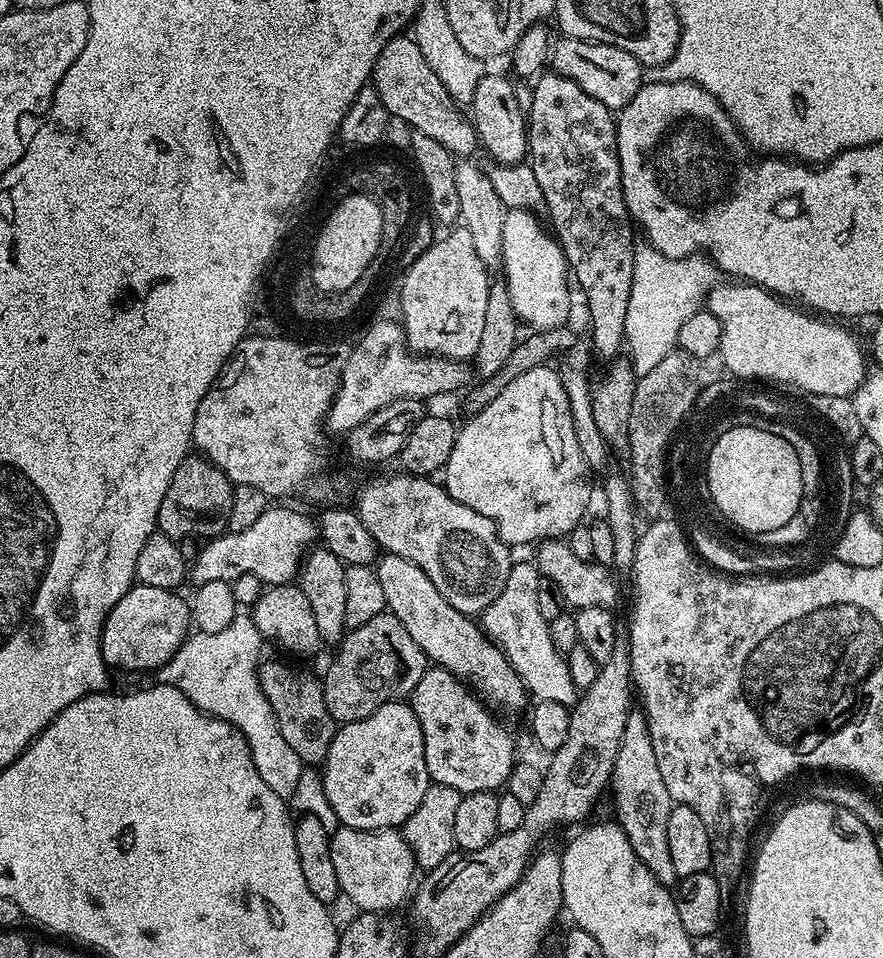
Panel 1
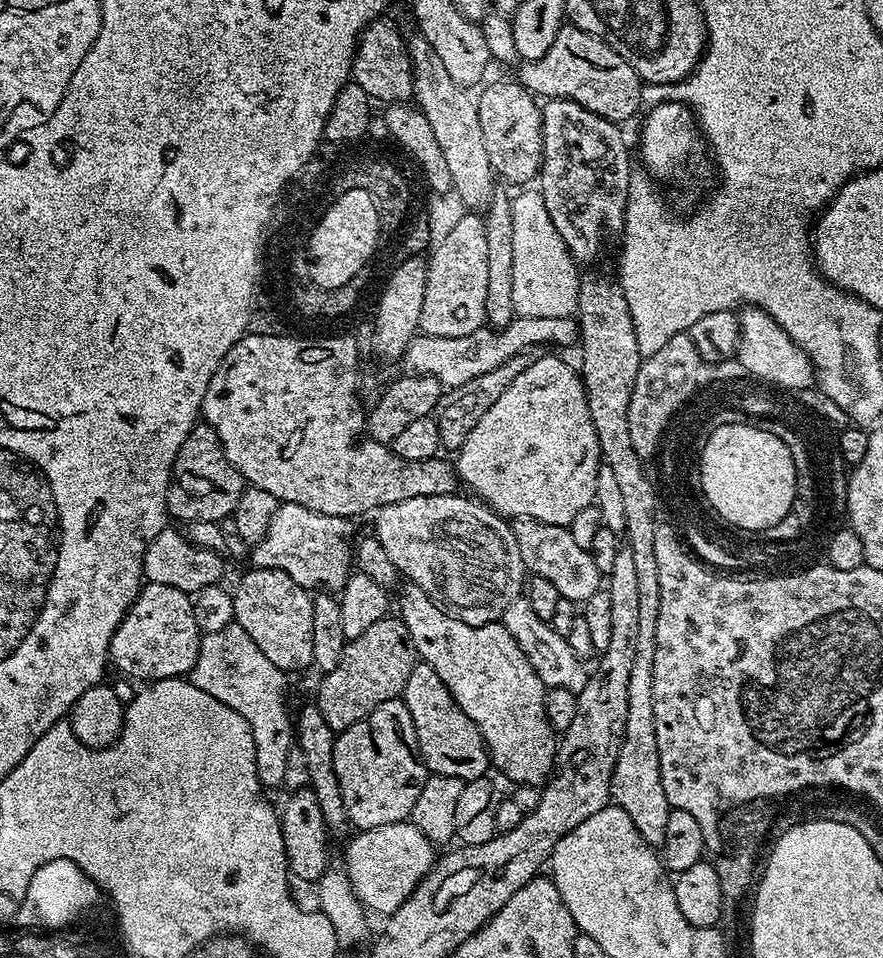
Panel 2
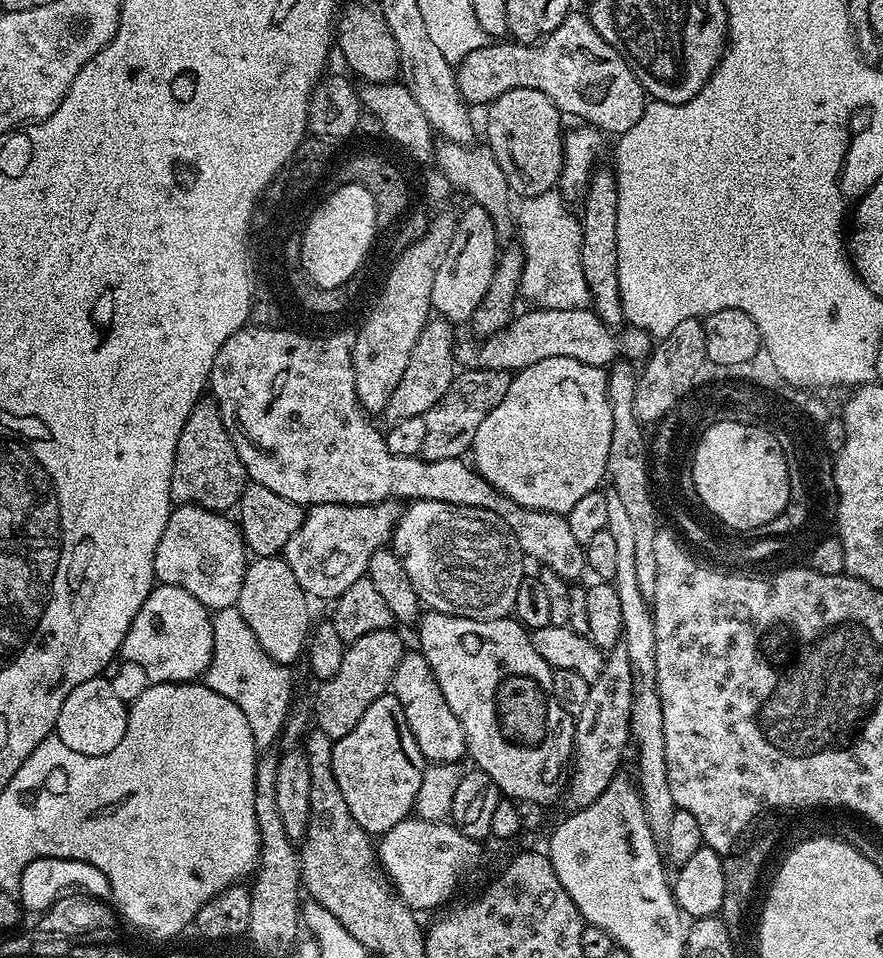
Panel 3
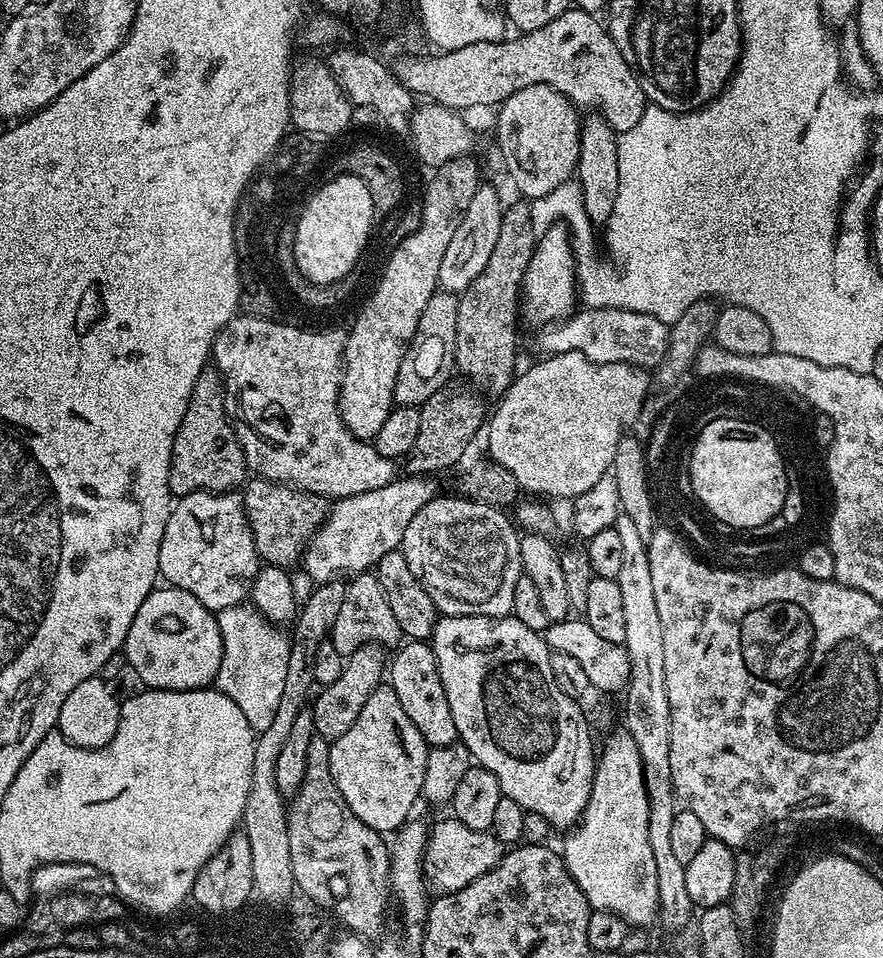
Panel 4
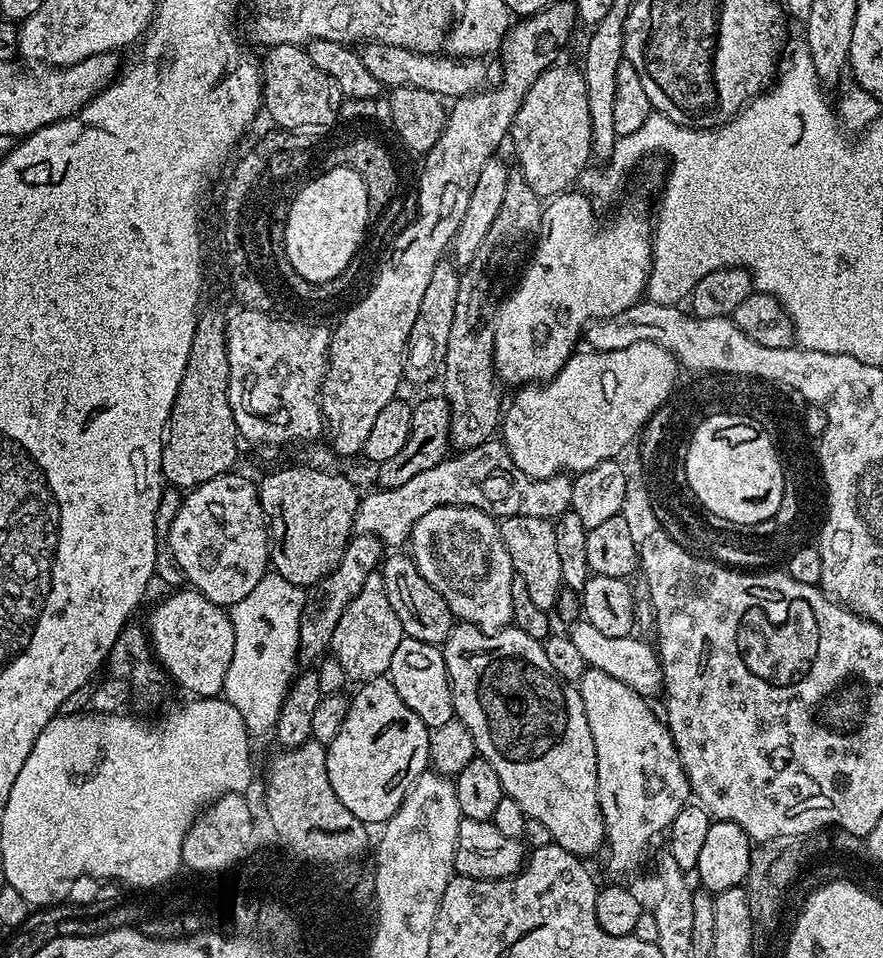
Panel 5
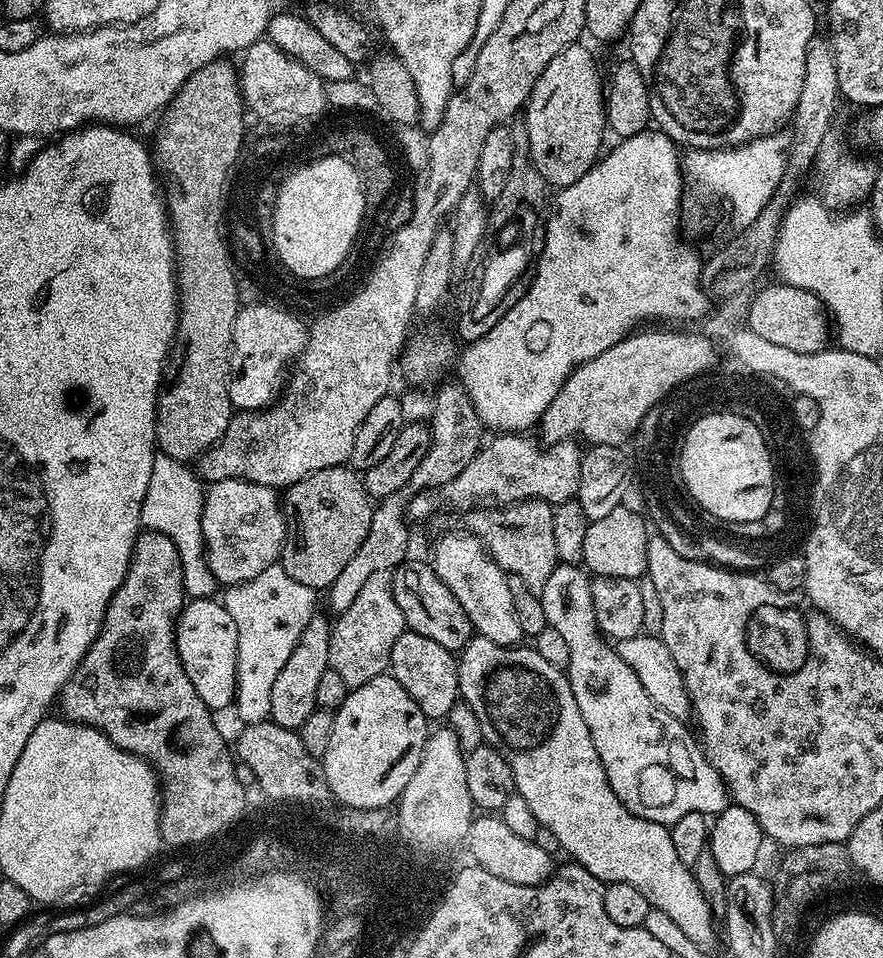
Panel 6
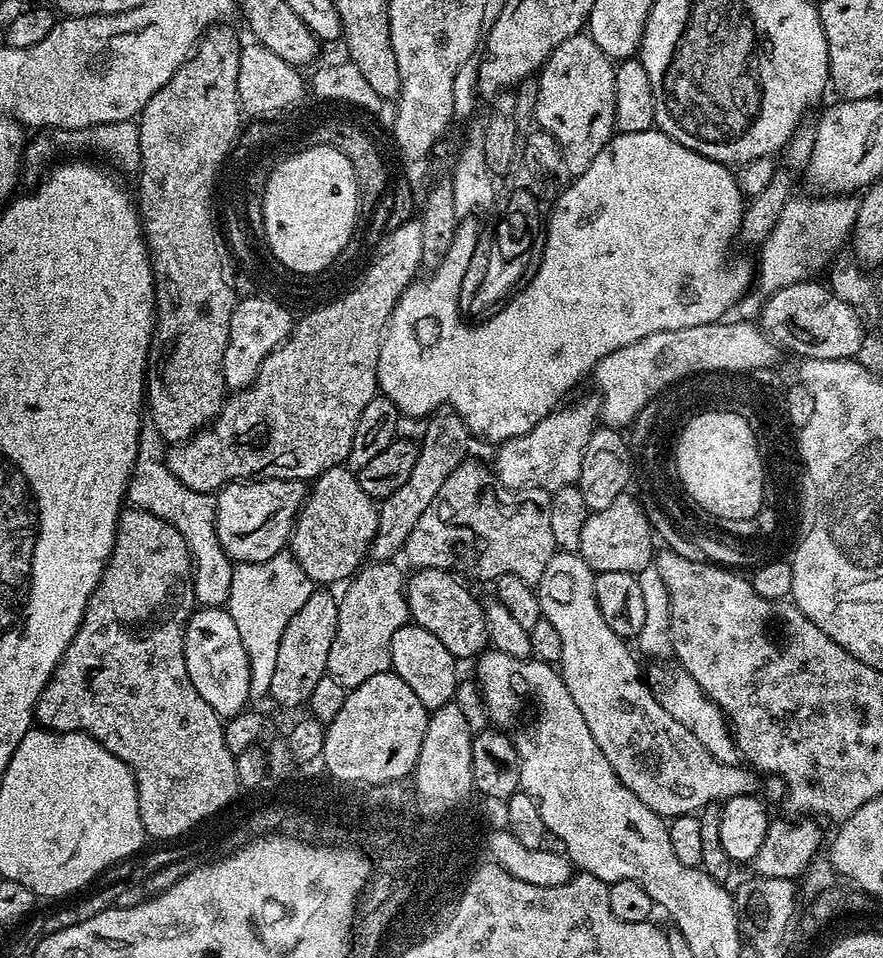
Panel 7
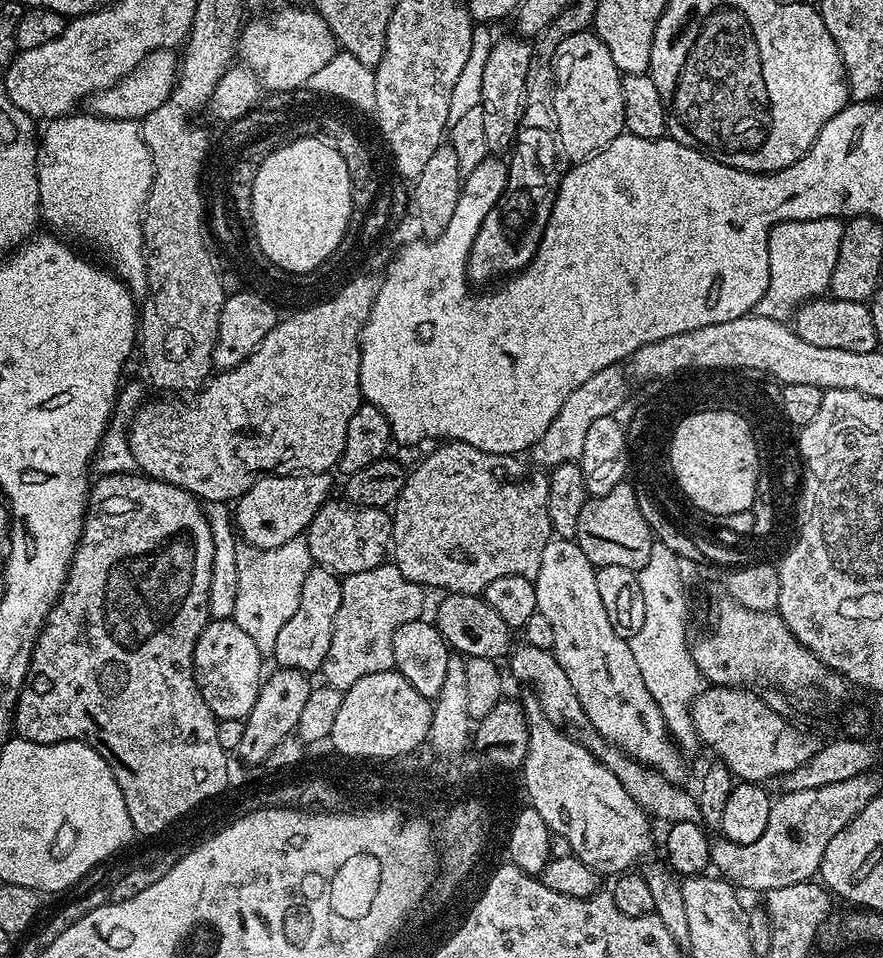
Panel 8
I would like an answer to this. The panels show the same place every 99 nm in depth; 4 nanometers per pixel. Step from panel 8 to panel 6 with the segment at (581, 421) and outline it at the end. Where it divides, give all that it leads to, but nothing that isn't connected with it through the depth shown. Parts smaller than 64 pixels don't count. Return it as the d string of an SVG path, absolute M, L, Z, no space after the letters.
M496 434L493 436L496 437L493 438L492 445L489 448L488 445L481 447L480 451L476 453L476 457L470 462L470 466L466 466L466 470L462 470L462 474L458 474L458 478L446 482L439 488L438 495L435 491L429 490L418 492L411 497L408 501L407 515L413 521L424 520L427 516L435 514L440 500L444 504L449 504L452 508L476 510L489 502L496 506L503 506L505 504L518 504L522 500L531 500L533 498L544 500L547 504L555 506L575 497L580 475L582 474L582 462L580 461L582 448L575 439L560 440L556 444L548 444L544 446L544 449L540 449L531 440L531 435L528 434Z

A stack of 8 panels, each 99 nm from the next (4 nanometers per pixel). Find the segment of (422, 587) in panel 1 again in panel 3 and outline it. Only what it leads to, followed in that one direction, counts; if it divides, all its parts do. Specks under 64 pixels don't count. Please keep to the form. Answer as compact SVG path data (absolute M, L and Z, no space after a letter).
M431 610L421 615L419 628L418 650L431 666L438 686L442 686L442 698L446 698L458 722L462 722L466 752L476 763L473 765L490 774L501 793L517 802L529 800L548 806L551 800L559 796L561 799L574 751L576 722L573 713L558 702L554 694L554 669L532 645L529 629L515 618L471 620Z

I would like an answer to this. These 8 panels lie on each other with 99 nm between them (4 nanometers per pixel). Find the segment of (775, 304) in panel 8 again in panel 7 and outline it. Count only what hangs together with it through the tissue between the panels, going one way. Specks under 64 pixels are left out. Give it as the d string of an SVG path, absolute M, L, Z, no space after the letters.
M848 194L843 198L820 198L824 200L808 200L804 204L804 216L791 216L791 214L785 214L778 218L778 222L774 222L774 230L770 230L770 234L764 239L763 244L759 245L758 252L760 252L760 268L758 264L758 271L754 276L754 287L744 293L744 297L738 301L736 305L734 305L734 312L741 321L744 322L752 322L759 317L759 314L762 309L764 309L765 302L768 301L770 297L774 295L778 290L782 290L786 286L790 286L791 284L800 284L803 280L812 280L815 277L815 272L820 272L824 267L828 264L828 259L831 258L832 252L836 252L840 247L845 247L846 241L849 239L852 227L854 226L854 222L856 221L856 215L858 214L858 206L860 205L859 199L855 195Z

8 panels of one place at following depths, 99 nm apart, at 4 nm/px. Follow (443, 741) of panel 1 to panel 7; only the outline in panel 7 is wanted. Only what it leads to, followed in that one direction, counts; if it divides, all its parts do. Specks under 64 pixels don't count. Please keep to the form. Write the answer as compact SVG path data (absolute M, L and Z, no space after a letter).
M406 623L394 633L394 639L390 642L390 658L392 659L391 671L395 672L410 690L422 702L422 706L429 710L435 710L453 703L456 694L458 675L456 676L457 657L442 646L442 641L434 638L430 630L422 630L422 626L414 623Z

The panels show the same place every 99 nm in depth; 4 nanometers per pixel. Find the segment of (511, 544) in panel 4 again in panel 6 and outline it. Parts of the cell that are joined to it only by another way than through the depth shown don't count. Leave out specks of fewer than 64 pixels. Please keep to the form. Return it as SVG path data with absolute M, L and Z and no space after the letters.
M452 532L442 537L432 552L430 563L438 578L442 578L442 582L446 582L458 598L462 610L466 610L473 629L479 635L490 638L490 642L503 648L519 645L525 634L522 626L518 626L518 614L514 614L514 598L510 594L508 576L492 561L483 542L477 536L464 532Z

